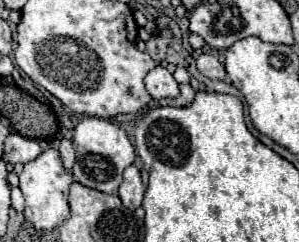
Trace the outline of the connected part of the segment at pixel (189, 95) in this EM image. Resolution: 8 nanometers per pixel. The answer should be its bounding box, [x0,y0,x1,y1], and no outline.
[177,84,195,106]

